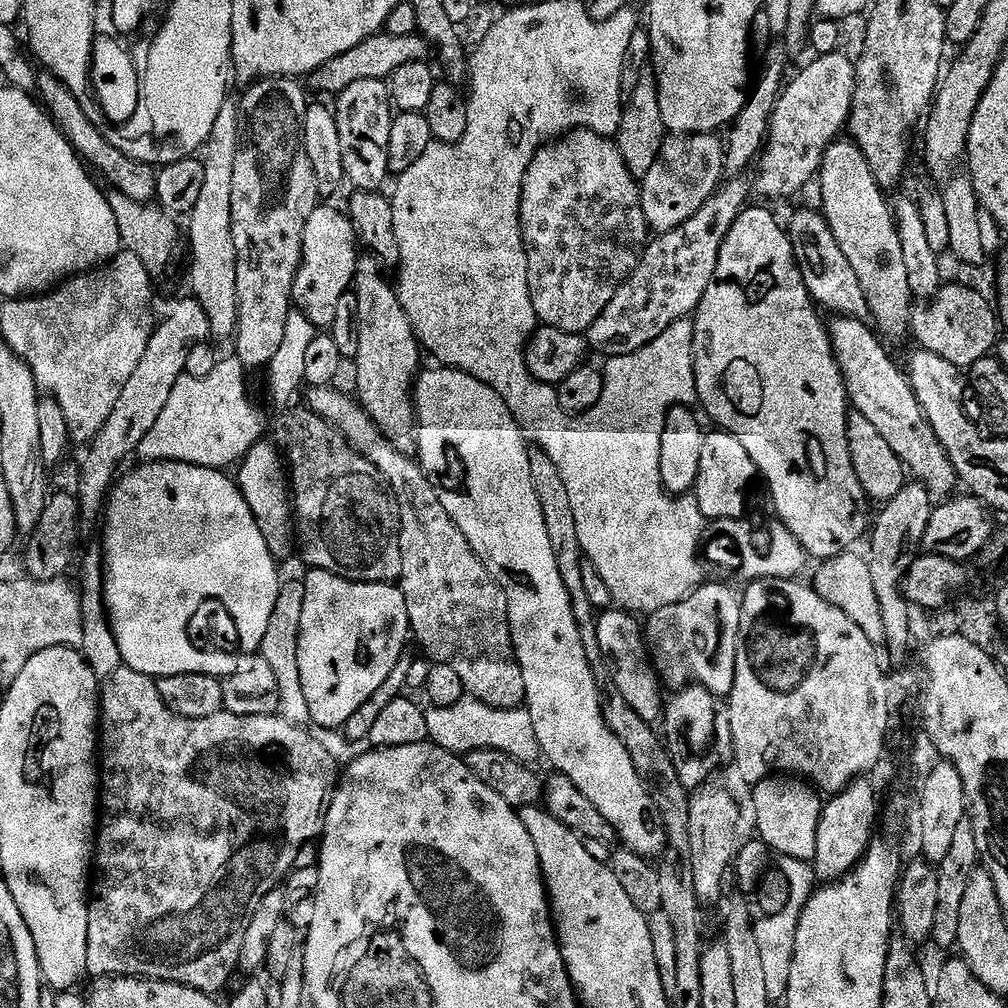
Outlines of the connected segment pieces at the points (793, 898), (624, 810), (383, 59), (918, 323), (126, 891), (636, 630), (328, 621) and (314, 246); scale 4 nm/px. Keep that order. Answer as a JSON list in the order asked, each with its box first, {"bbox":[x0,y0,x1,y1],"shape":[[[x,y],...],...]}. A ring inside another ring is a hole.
[{"bbox":[754,856,818,1002],"shape":[[[780,856],[778,867],[782,874],[786,874],[786,882],[790,882],[790,902],[786,902],[786,907],[778,910],[776,916],[760,916],[754,924],[758,938],[758,950],[762,953],[762,967],[766,974],[766,994],[773,1002],[783,1001],[788,995],[790,970],[794,962],[794,938],[798,934],[798,922],[806,902],[818,887],[816,869],[809,861]]]},{"bbox":[435,366,668,858],"shape":[[[440,366],[437,369],[435,488],[442,506],[446,506],[446,514],[450,514],[458,530],[462,530],[474,554],[478,554],[506,594],[512,645],[522,666],[522,678],[526,678],[526,707],[530,718],[534,718],[534,734],[538,734],[543,759],[548,759],[559,775],[570,778],[570,782],[594,802],[594,810],[614,826],[619,843],[627,851],[645,858],[659,857],[668,846],[664,819],[654,806],[638,770],[634,770],[626,746],[604,720],[602,688],[596,683],[594,665],[588,661],[588,651],[582,644],[572,599],[566,590],[566,582],[562,580],[554,546],[550,544],[546,518],[542,516],[542,502],[538,502],[525,429],[512,417],[506,402],[502,402],[500,395],[486,386],[486,382],[478,382],[478,378],[456,368]]]},{"bbox":[306,30,430,98],"shape":[[[381,30],[376,35],[358,42],[358,46],[346,50],[346,54],[338,54],[338,58],[330,58],[330,62],[326,62],[317,72],[307,77],[306,84],[313,93],[325,92],[326,95],[332,96],[331,98],[336,98],[350,86],[354,86],[354,82],[387,81],[394,74],[394,70],[406,66],[406,62],[427,61],[428,51],[430,51],[428,41],[419,34],[398,38],[387,30]]]},{"bbox":[911,283,998,370],"shape":[[[945,283],[931,297],[929,304],[913,307],[911,335],[916,335],[916,344],[921,348],[946,358],[961,370],[971,369],[974,362],[986,358],[996,347],[998,339],[998,312],[980,292],[964,284]]]},{"bbox":[86,666,338,994],"shape":[[[123,666],[116,671],[110,679],[103,681],[100,694],[100,723],[98,725],[98,775],[100,777],[100,786],[98,789],[98,800],[102,805],[102,811],[98,816],[98,831],[94,837],[94,879],[90,884],[90,899],[88,901],[88,949],[86,958],[88,959],[87,975],[92,978],[107,978],[109,976],[134,976],[141,980],[165,980],[171,984],[181,984],[187,988],[193,988],[199,992],[217,994],[228,984],[228,979],[232,975],[237,975],[238,965],[240,963],[240,951],[242,950],[242,941],[246,938],[246,930],[250,927],[250,918],[254,918],[254,910],[262,906],[262,898],[270,894],[270,890],[281,887],[287,880],[289,872],[297,867],[296,859],[302,850],[302,846],[311,844],[321,839],[324,831],[324,815],[328,813],[328,804],[332,801],[332,795],[335,794],[338,787],[338,765],[330,754],[326,754],[326,746],[318,742],[315,735],[307,727],[291,724],[283,716],[239,716],[229,712],[219,712],[210,718],[186,718],[174,714],[162,702],[162,694],[158,690],[156,680],[150,676],[144,676],[141,672],[135,672],[132,668]]]},{"bbox":[596,610,666,725],"shape":[[[604,610],[599,613],[596,622],[598,646],[604,655],[606,667],[614,686],[618,686],[618,694],[626,698],[630,710],[638,714],[646,723],[655,725],[661,719],[662,709],[666,703],[665,693],[660,693],[662,681],[650,659],[648,645],[644,638],[641,621],[633,613],[623,610]]]},{"bbox":[298,568,410,730],"shape":[[[317,568],[307,574],[303,577],[306,598],[302,602],[302,630],[298,638],[298,678],[302,678],[302,694],[306,694],[312,724],[316,728],[340,730],[374,690],[390,678],[394,666],[405,655],[408,640],[410,644],[406,598],[395,583],[366,584]]]},{"bbox":[292,206,358,330],"shape":[[[317,206],[306,222],[300,269],[292,287],[293,305],[320,330],[331,329],[338,302],[353,287],[358,259],[358,235],[352,217],[347,211],[324,207]]]}]

